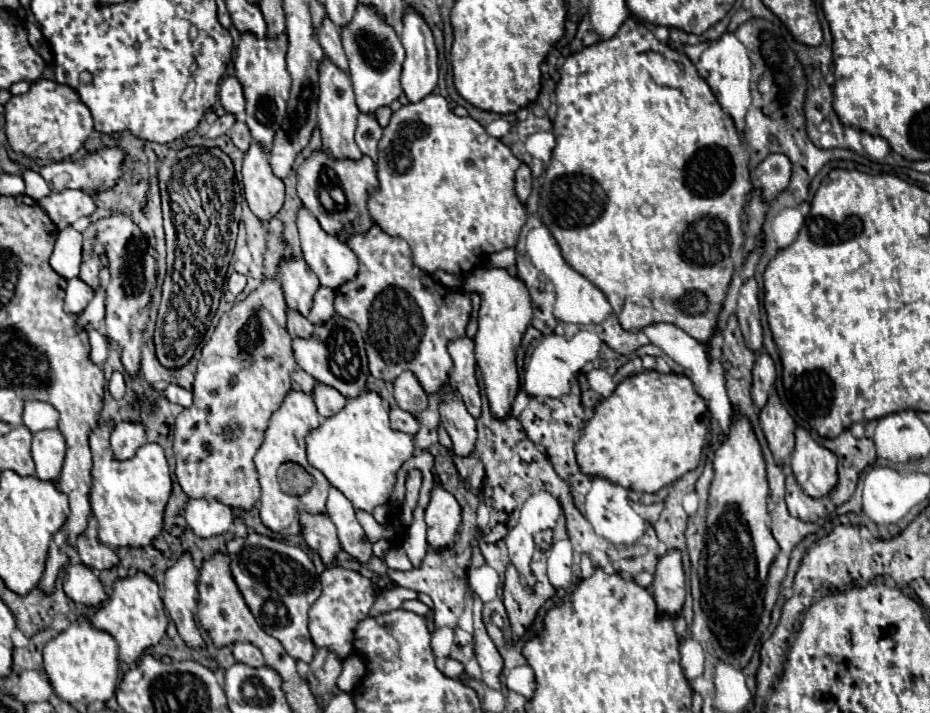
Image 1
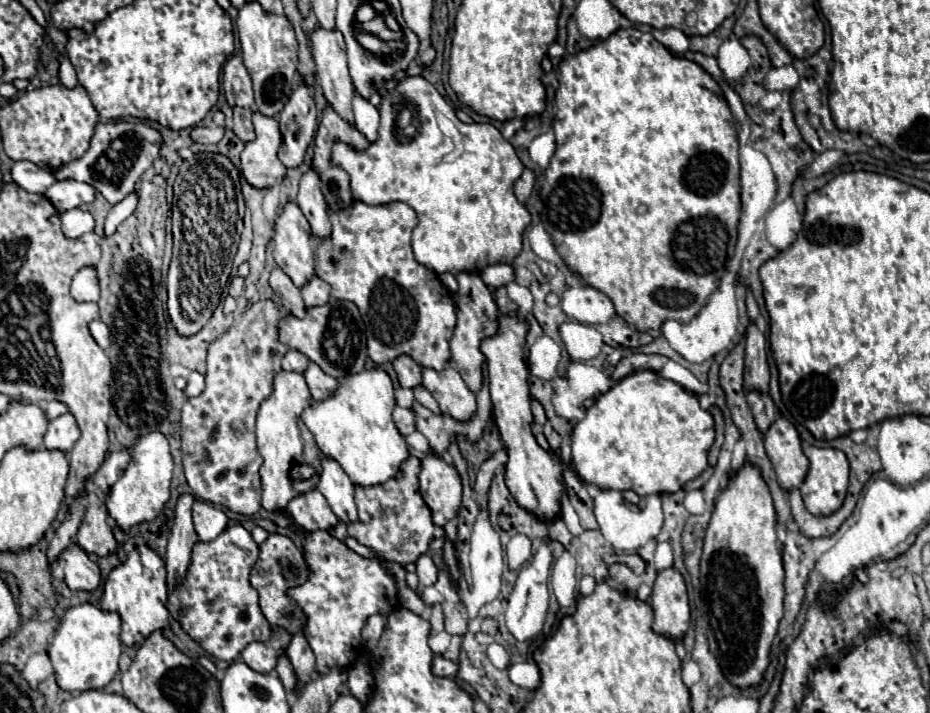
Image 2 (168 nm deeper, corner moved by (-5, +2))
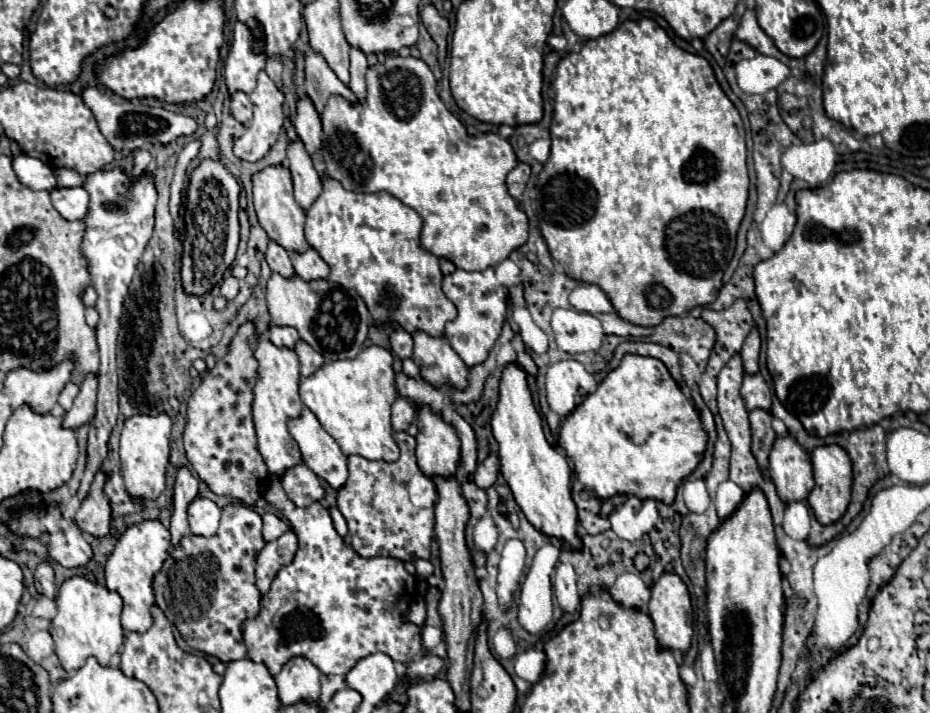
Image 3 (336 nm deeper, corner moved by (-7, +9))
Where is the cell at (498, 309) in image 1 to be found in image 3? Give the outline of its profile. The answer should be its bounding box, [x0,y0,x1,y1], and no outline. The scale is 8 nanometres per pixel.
[491,363,581,547]

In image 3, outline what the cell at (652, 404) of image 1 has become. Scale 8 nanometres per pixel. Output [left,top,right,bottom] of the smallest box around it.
[559,355,707,505]

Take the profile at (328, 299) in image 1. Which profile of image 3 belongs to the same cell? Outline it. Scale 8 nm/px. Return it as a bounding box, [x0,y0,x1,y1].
[291,247,329,281]

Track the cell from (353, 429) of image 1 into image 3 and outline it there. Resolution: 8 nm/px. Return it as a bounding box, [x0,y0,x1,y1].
[299,345,399,461]

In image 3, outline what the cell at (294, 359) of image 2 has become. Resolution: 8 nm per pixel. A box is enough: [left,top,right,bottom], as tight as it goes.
[269,327,299,349]

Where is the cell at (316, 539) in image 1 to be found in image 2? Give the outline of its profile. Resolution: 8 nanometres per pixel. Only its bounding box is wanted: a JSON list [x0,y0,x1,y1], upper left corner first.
[287,490,337,530]

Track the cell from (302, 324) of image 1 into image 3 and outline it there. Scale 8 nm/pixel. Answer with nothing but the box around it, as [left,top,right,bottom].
[265,241,295,277]

